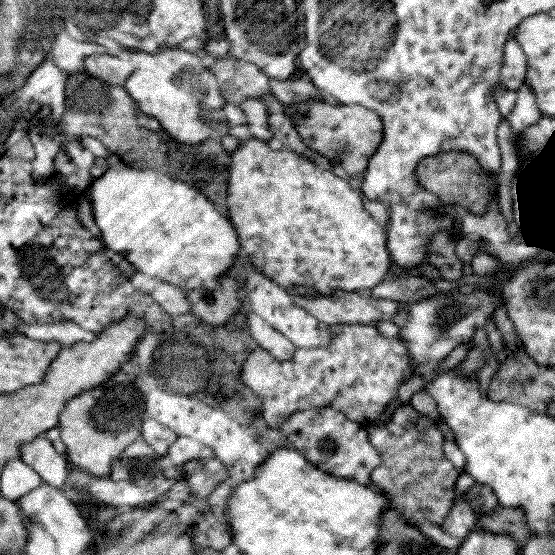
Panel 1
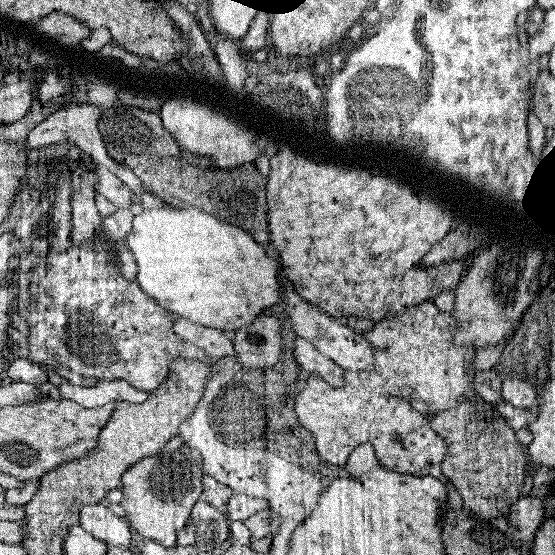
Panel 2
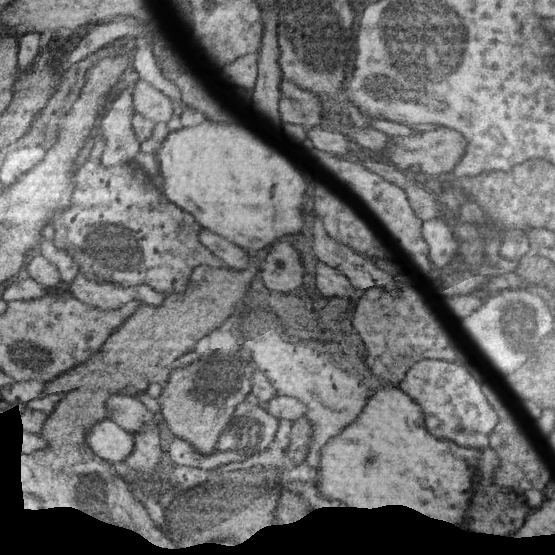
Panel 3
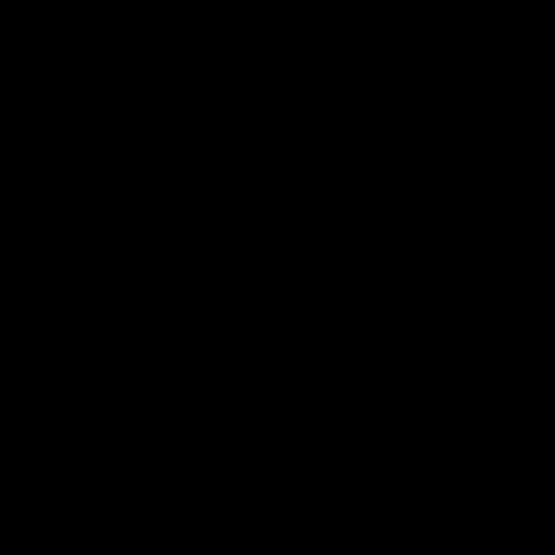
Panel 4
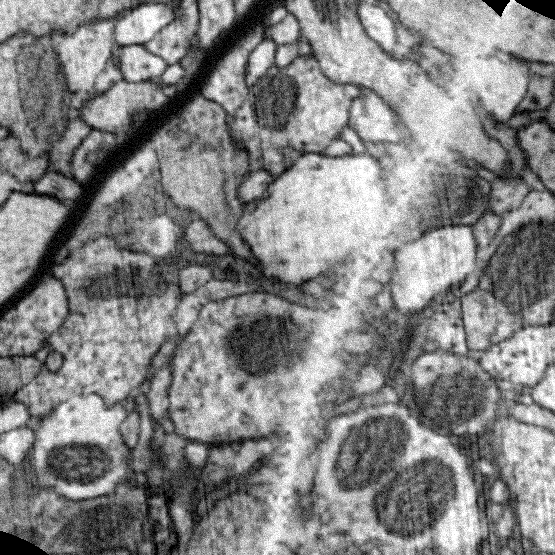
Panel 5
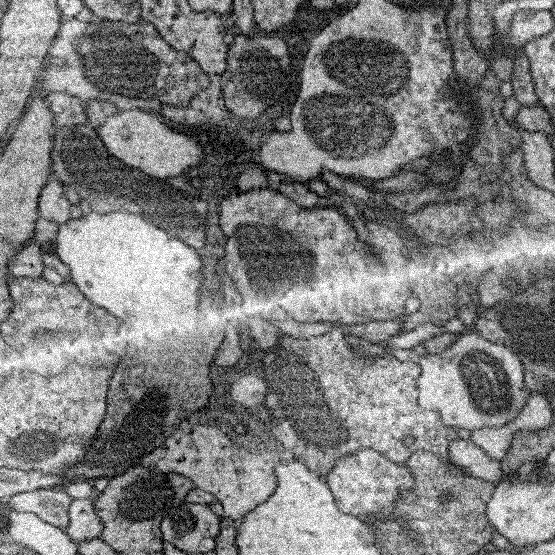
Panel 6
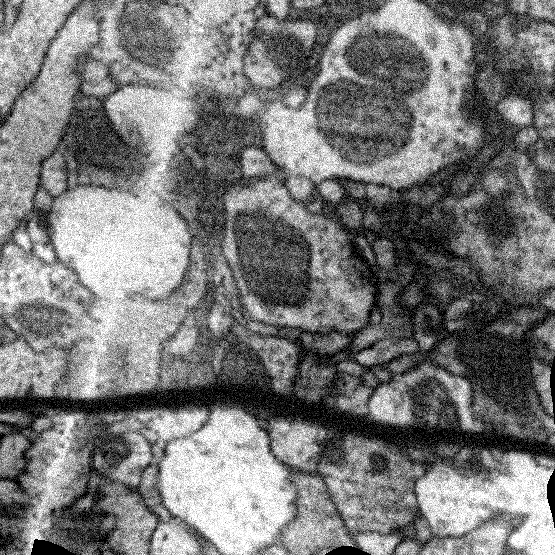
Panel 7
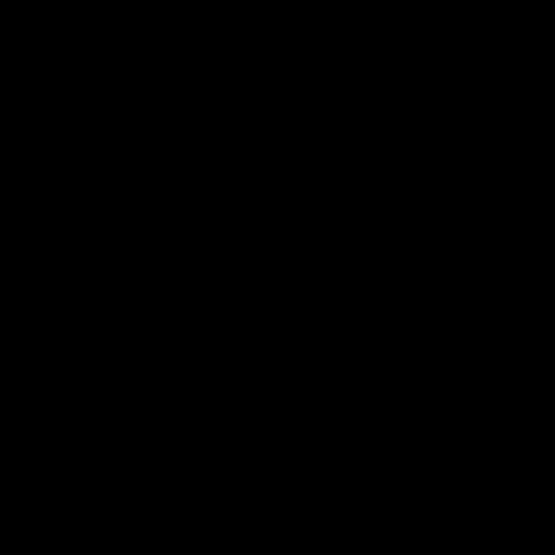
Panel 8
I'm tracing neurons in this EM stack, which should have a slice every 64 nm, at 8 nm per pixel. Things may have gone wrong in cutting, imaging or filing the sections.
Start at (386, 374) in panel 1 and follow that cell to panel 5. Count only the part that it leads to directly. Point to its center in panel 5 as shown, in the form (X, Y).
(120, 304)

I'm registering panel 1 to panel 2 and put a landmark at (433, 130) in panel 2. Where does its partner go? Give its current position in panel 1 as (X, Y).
(396, 77)

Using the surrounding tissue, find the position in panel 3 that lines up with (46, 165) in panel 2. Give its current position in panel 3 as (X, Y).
(92, 82)

